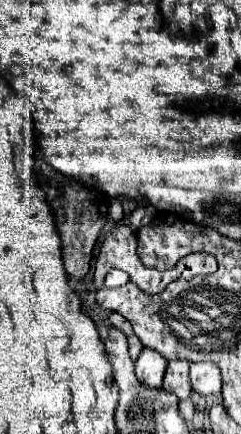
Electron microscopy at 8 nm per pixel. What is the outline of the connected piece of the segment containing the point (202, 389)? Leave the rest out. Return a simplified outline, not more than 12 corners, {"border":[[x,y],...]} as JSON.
{"border":[[210,362],[190,364],[192,388],[220,394],[220,370]]}

